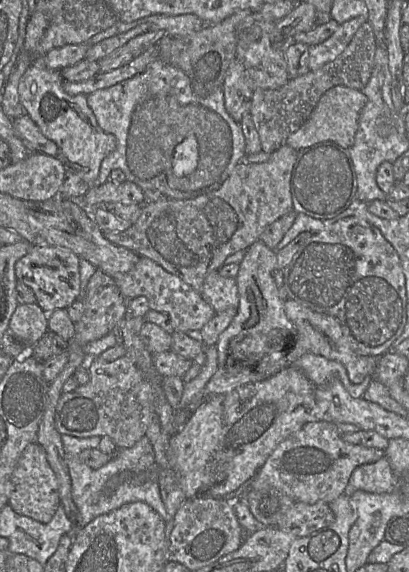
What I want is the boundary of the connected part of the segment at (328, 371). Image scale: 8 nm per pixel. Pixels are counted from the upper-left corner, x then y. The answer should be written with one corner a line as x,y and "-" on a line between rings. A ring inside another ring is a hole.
311,352
298,358
293,366
301,370
315,386
327,384
332,378
337,377
354,398
362,398
373,378
372,375
368,375
360,384
354,384
350,381
346,368
340,362

